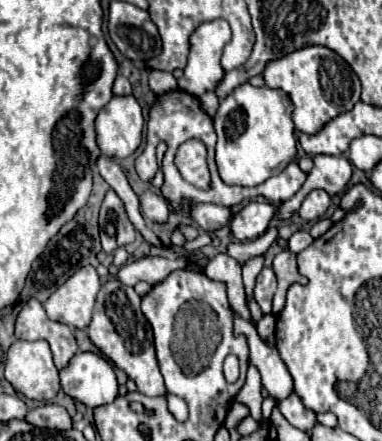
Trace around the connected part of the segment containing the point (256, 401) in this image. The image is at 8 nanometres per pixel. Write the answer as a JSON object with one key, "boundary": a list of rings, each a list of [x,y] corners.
{"boundary":[[[249,365],[249,371],[246,373],[246,380],[243,387],[238,392],[235,401],[247,405],[249,413],[255,421],[261,419],[261,408],[263,397],[261,394],[262,381],[257,367]]]}

